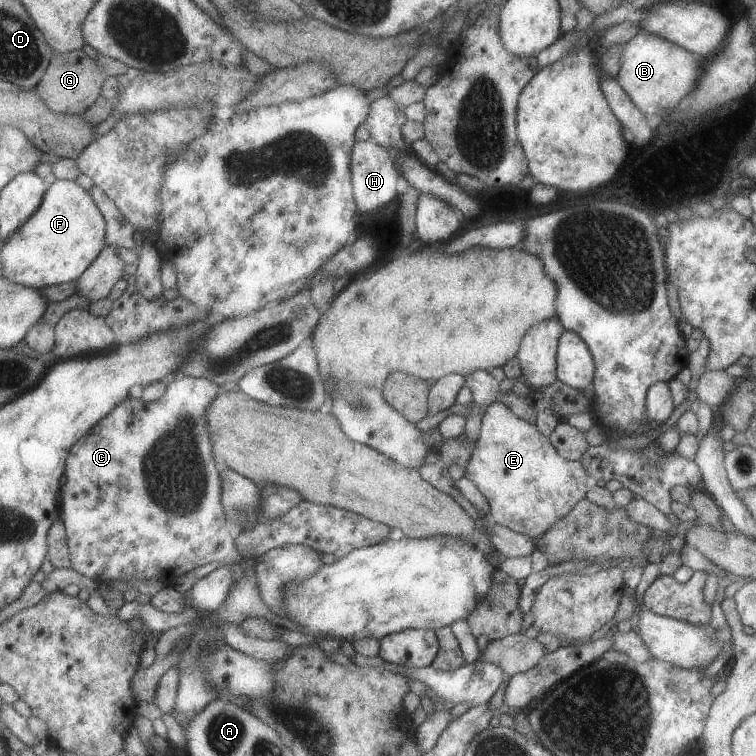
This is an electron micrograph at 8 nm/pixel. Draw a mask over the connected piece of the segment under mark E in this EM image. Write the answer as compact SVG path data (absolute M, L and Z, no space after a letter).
M501 401L483 408L479 436L464 466L464 477L471 480L488 502L489 520L530 539L545 533L556 520L564 517L585 496L588 489L586 482L589 480L579 459L570 461L557 454L548 436L543 436L534 424L518 418Z

